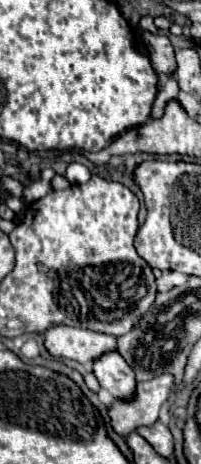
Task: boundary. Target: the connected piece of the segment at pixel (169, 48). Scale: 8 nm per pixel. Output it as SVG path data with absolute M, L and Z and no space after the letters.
M141 31L143 43L149 49L151 55L151 65L157 73L161 75L173 75L177 69L177 61L175 61L175 53L173 53L173 45L165 35L151 35Z

